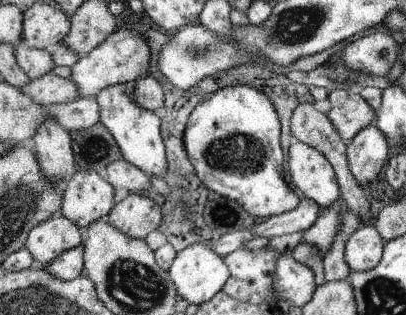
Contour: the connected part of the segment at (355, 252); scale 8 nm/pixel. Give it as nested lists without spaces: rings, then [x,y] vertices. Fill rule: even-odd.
[[[373,223],[359,226],[347,239],[344,261],[350,272],[367,272],[381,262],[385,241],[379,236]]]

